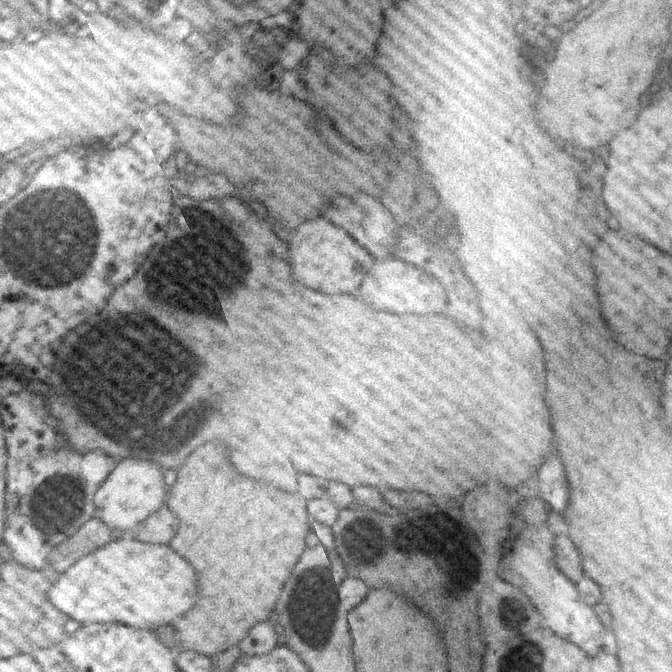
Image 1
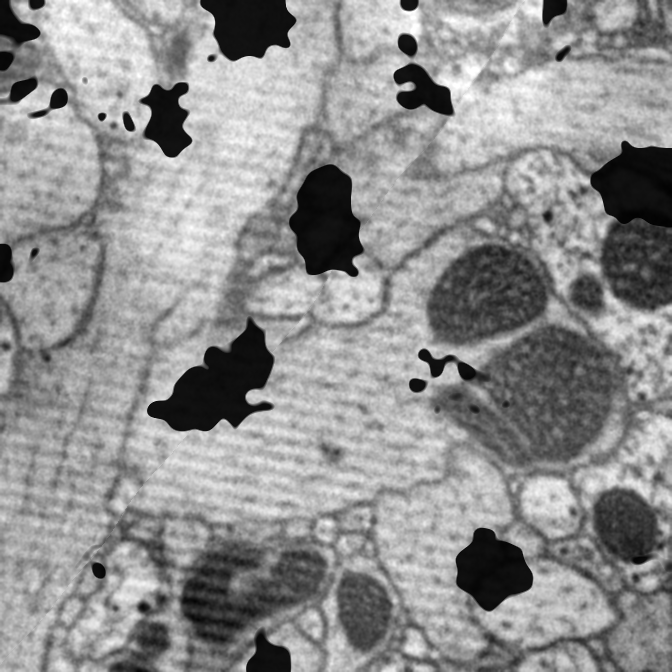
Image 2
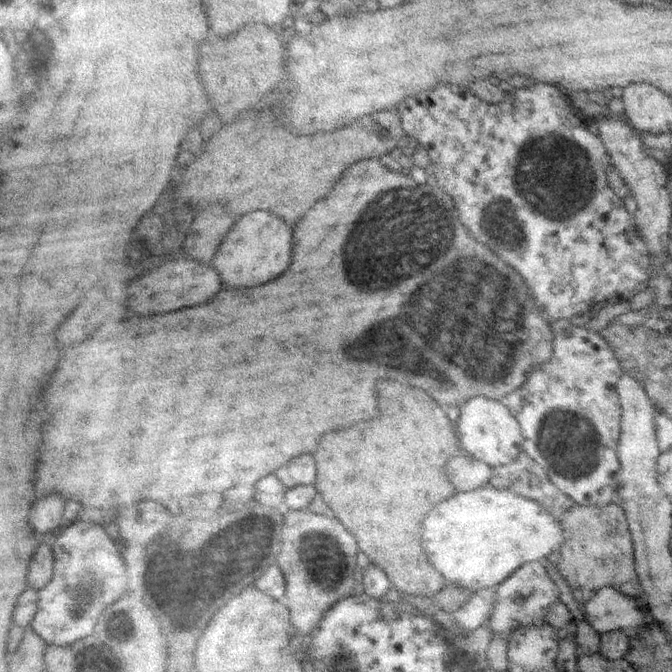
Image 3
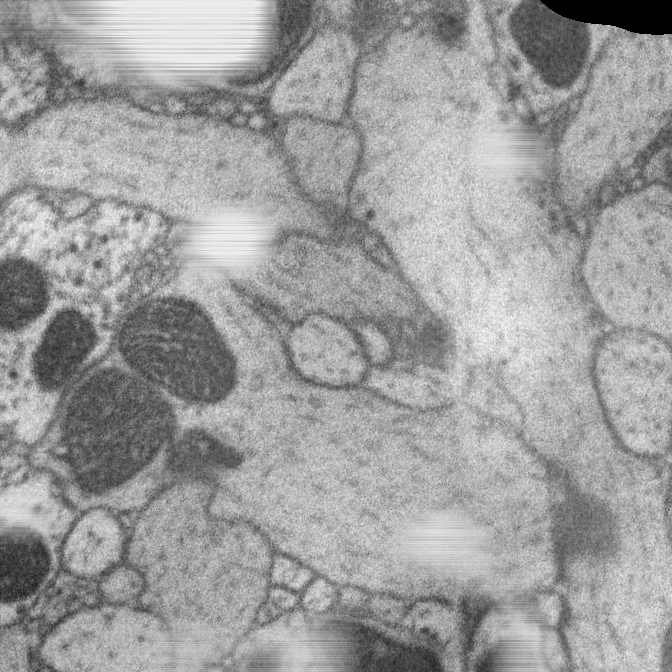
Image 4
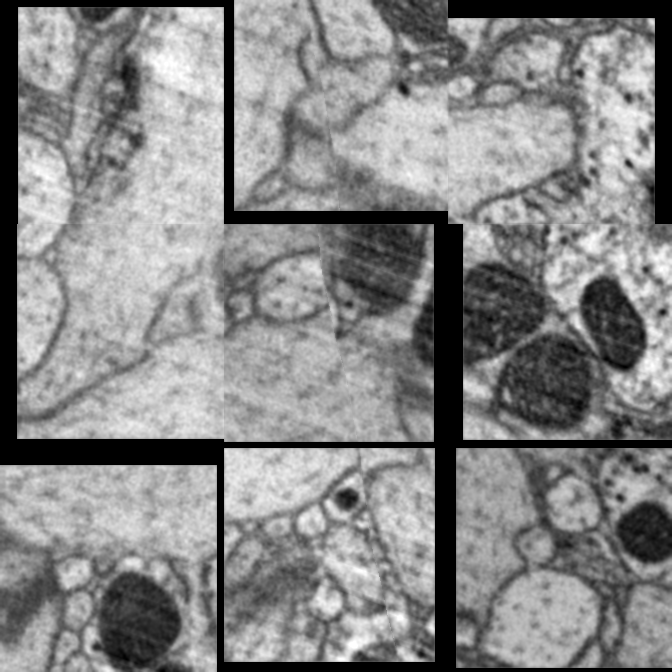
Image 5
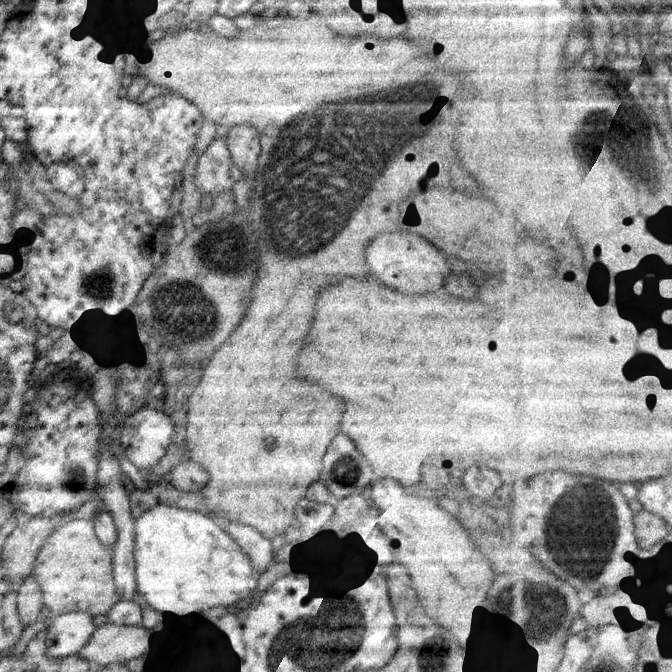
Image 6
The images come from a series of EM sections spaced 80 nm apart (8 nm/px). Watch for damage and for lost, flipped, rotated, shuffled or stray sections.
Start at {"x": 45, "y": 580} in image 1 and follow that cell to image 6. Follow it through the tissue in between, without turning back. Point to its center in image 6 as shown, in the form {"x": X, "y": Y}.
{"x": 75, "y": 570}

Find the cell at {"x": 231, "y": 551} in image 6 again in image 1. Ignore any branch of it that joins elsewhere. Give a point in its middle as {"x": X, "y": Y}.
{"x": 145, "y": 586}

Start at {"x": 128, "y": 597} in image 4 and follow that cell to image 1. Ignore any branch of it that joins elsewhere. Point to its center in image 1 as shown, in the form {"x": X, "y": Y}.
{"x": 160, "y": 529}

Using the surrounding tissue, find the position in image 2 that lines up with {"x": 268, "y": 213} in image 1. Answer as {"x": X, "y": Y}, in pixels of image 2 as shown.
{"x": 418, "y": 248}

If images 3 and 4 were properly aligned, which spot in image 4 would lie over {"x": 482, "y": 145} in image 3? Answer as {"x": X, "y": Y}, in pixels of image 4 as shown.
{"x": 82, "y": 258}

